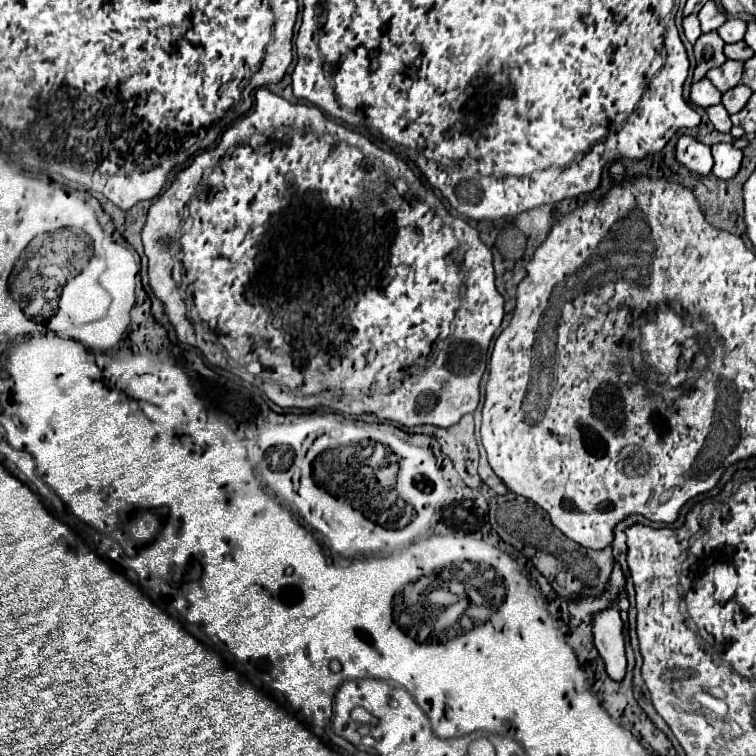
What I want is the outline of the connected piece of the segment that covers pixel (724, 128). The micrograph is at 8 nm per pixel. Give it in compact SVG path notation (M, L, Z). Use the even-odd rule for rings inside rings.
M711 105L711 107L707 107L707 115L709 115L709 121L715 125L717 131L729 133L731 119L729 119L729 113L725 111L723 105Z

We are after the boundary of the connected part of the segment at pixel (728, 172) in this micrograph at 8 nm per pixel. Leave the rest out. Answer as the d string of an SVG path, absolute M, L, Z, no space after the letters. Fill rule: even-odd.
M717 143L717 145L711 145L711 151L713 151L713 159L715 159L713 175L719 179L735 177L739 171L741 159L743 159L741 149L733 147L731 143Z

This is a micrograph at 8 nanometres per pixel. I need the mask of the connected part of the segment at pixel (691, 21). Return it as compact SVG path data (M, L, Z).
M689 15L683 19L683 31L685 31L685 37L689 43L695 43L697 37L701 35L701 27L699 27L699 19L697 15Z

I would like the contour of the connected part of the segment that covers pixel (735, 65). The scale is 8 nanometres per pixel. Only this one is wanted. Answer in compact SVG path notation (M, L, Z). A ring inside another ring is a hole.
M727 59L721 67L709 69L707 77L711 79L711 83L713 83L721 93L725 93L727 89L735 87L735 85L741 81L741 73L743 73L743 63L741 63L741 61Z

